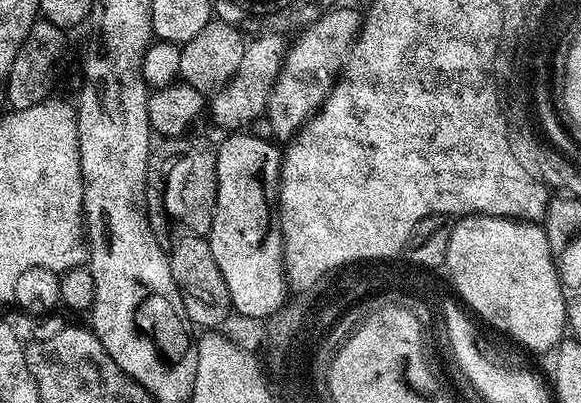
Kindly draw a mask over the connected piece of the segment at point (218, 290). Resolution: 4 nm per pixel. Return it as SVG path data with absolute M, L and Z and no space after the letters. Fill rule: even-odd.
M183 235L176 240L173 251L168 252L171 265L171 277L175 277L175 285L179 289L179 297L183 297L183 309L187 313L190 324L201 326L201 329L217 329L225 323L233 311L233 302L227 289L227 281L223 281L223 273L219 273L219 265L215 265L215 257L211 254L208 238L200 235Z

